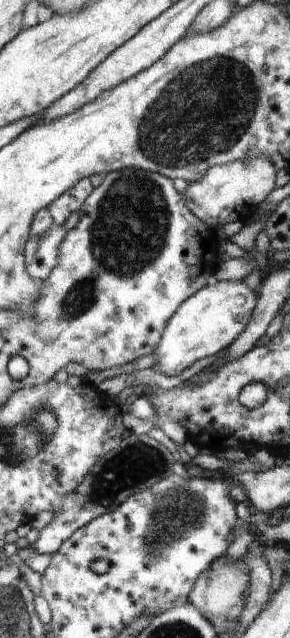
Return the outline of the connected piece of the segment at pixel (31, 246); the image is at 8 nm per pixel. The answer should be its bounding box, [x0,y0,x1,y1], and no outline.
[25,224,67,281]

